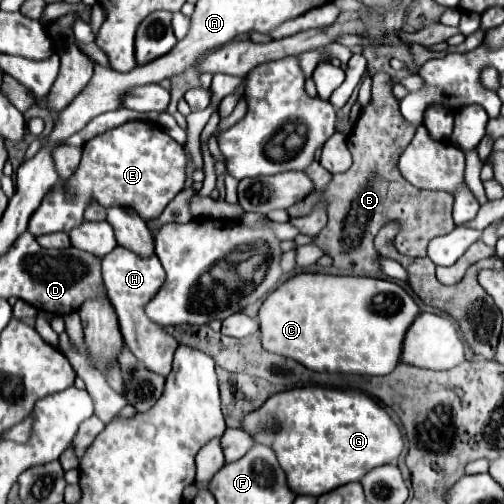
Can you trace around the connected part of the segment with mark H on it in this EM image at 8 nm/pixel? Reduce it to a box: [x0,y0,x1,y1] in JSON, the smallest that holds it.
[103,246,179,376]

